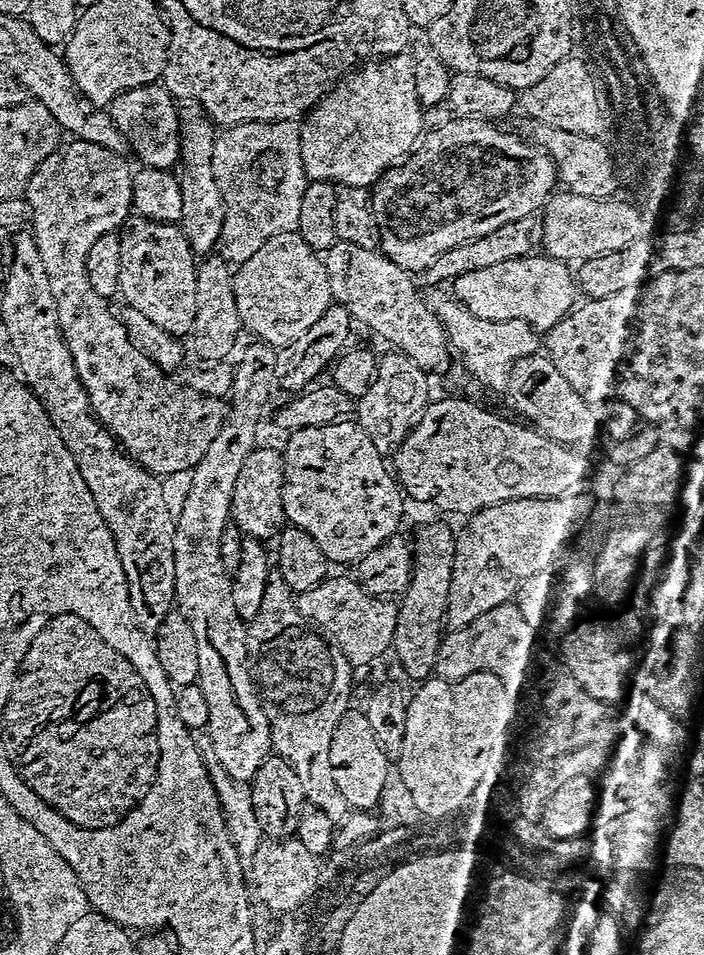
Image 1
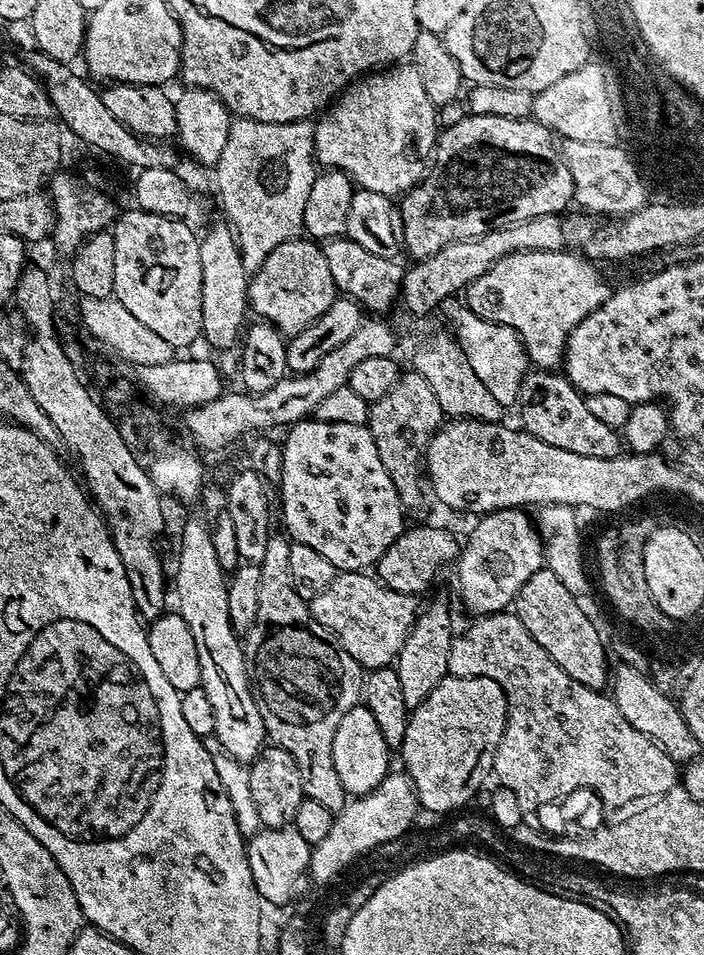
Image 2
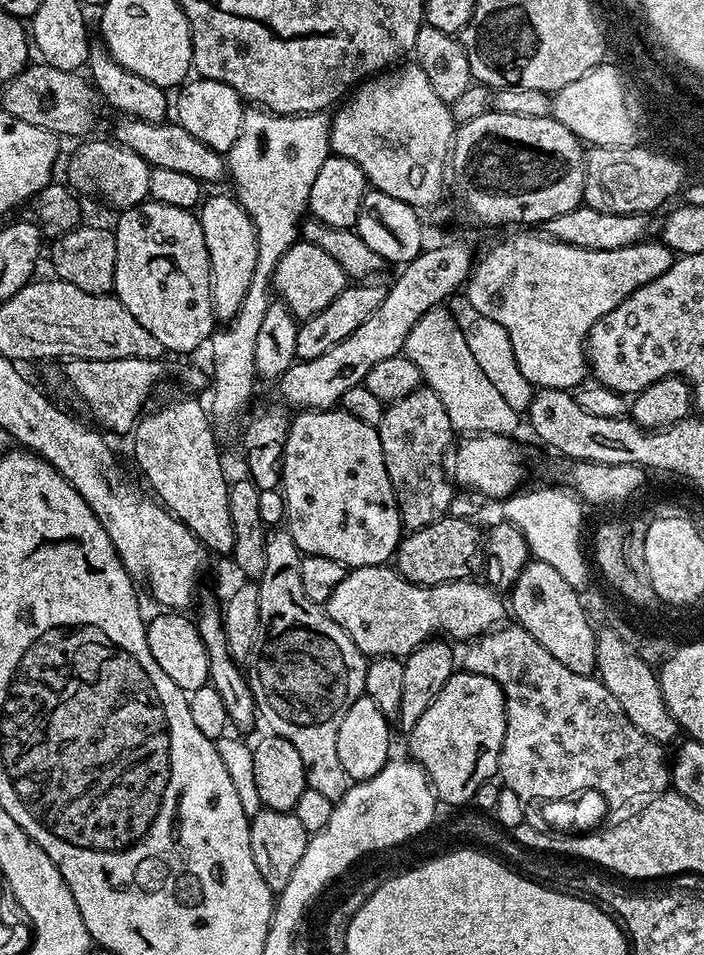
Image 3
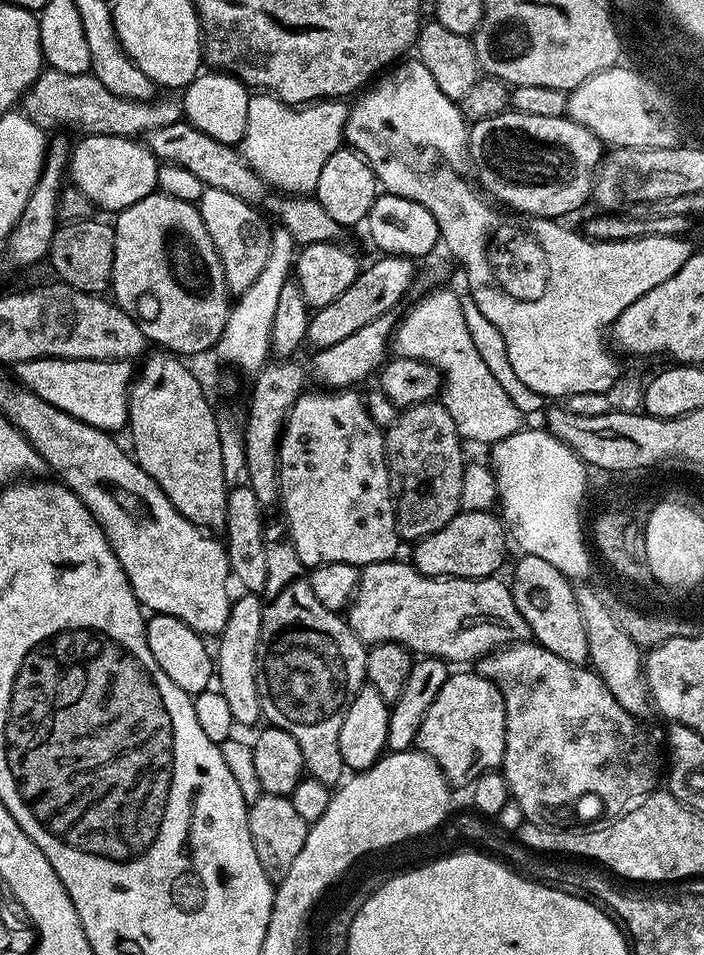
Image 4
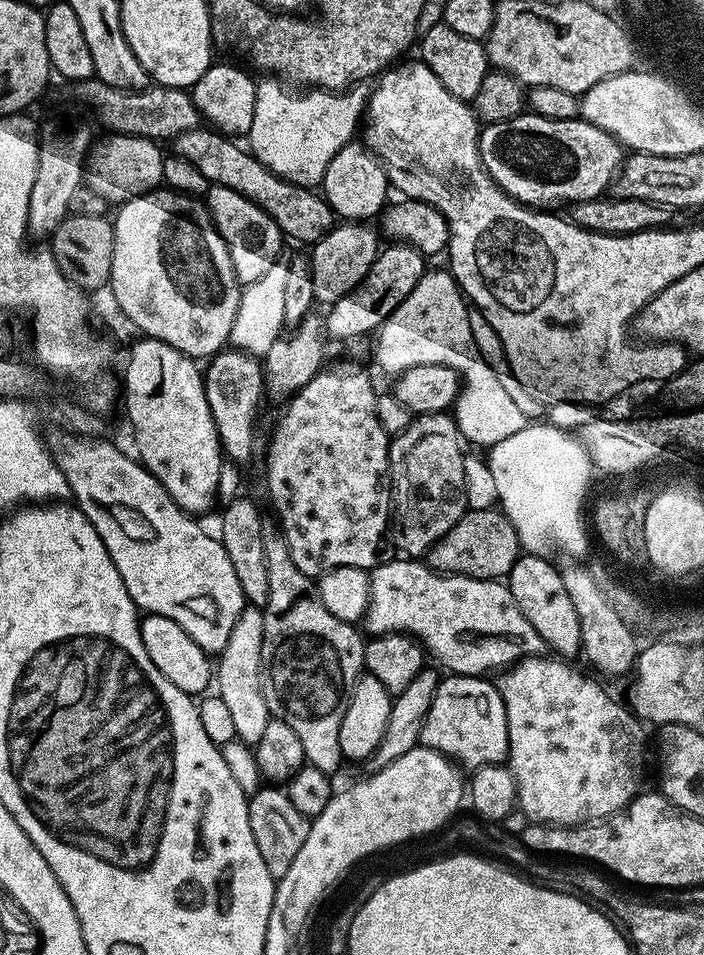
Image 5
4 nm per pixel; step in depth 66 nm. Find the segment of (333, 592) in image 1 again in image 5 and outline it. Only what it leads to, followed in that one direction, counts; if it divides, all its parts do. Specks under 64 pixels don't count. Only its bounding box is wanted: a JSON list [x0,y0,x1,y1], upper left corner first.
[362,558,541,677]

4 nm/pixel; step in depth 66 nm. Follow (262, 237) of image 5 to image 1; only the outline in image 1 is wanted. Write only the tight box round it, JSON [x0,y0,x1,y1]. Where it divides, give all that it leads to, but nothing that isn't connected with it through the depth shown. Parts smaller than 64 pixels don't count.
[190,254,242,362]

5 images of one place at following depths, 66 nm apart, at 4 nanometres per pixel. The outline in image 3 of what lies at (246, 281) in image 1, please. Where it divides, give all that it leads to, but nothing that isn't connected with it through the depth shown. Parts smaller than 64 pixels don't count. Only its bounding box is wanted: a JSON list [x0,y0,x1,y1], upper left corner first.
[272,242,350,321]

